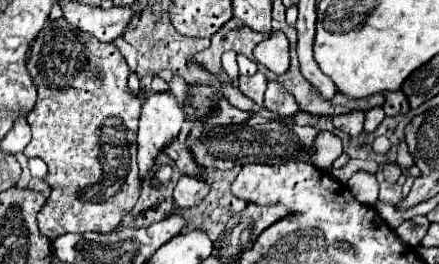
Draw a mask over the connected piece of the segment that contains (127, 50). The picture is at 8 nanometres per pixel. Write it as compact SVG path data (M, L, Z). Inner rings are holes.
M116 39L114 43L116 43L116 47L120 49L120 53L122 53L122 57L126 59L126 63L128 63L128 65L132 65L132 63L136 65L136 49L134 49L132 45L128 45L126 41L122 41L122 39Z

